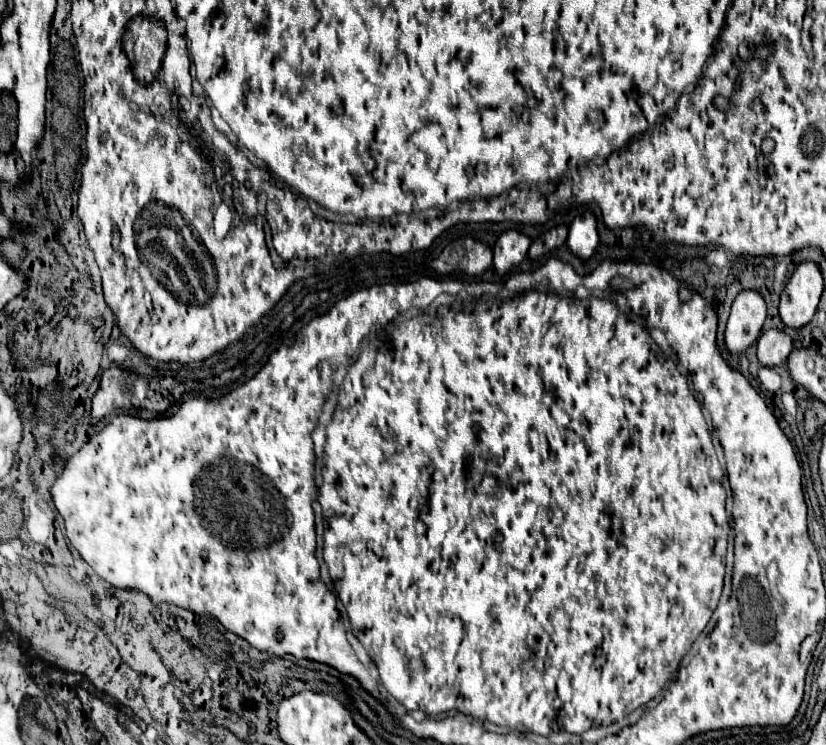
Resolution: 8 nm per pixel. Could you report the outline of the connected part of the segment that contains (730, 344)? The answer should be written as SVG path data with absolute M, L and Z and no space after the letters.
M742 291L734 303L728 317L724 341L726 349L732 355L746 353L752 347L766 321L766 303L758 291Z

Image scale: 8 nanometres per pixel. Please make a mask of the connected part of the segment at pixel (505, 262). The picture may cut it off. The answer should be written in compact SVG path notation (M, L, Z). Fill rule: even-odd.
M504 231L494 245L494 269L500 277L516 269L528 255L530 239L518 231Z

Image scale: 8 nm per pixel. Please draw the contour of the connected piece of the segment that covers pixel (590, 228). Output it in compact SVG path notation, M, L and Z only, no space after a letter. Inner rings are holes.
M582 213L574 219L570 225L570 235L566 241L568 249L582 261L590 259L594 249L598 247L598 231L596 231L596 219L592 213Z

